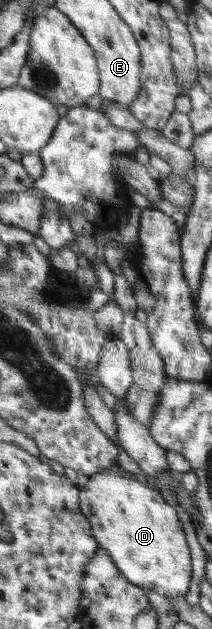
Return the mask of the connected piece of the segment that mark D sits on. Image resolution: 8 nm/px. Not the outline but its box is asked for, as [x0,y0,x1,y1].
[79,471,192,598]

